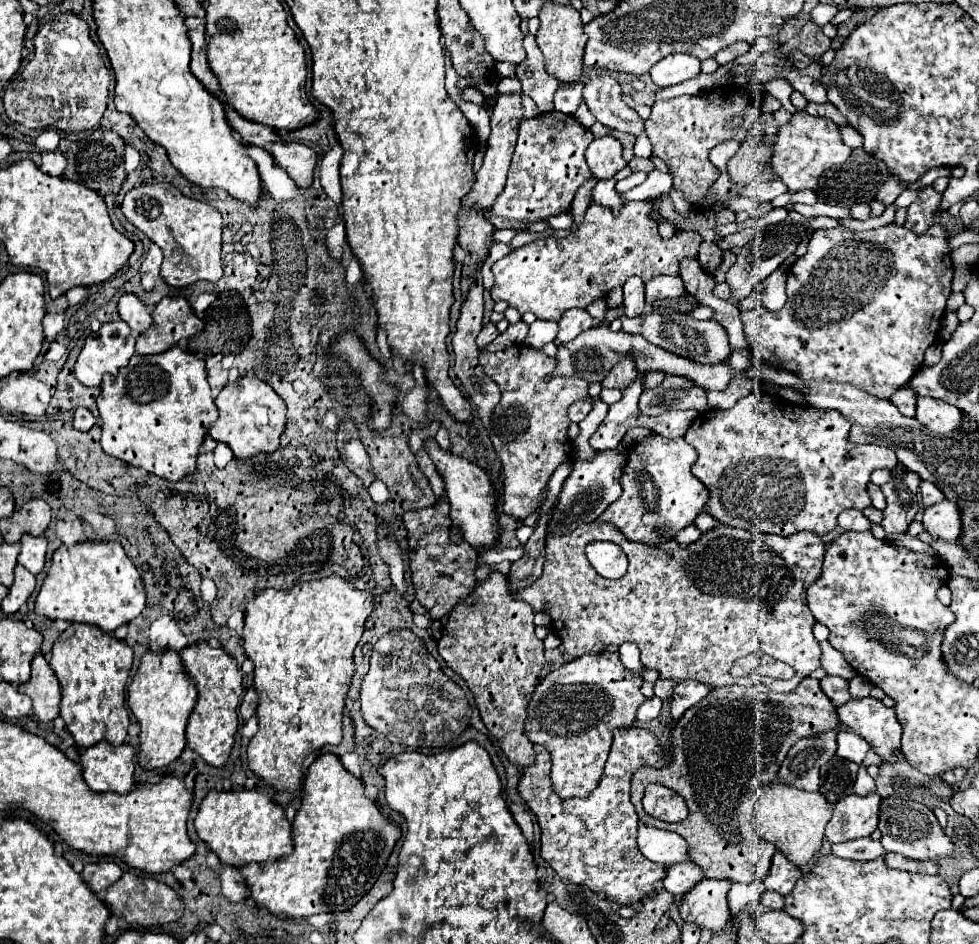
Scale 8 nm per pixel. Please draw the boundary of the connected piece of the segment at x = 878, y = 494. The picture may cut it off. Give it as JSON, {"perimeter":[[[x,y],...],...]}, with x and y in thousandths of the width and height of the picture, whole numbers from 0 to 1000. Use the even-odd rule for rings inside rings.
{"perimeter":[[[887,513],[887,523],[889,523],[889,528],[891,528],[891,536],[895,536],[897,540],[903,540],[905,538],[905,530],[903,530],[903,523],[901,523],[901,519],[895,515],[895,513]]]}

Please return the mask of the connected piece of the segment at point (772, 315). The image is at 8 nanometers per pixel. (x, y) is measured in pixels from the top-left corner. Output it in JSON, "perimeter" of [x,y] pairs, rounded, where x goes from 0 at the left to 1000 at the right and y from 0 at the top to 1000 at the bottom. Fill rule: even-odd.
{"perimeter":[[[907,237],[903,242],[895,242],[895,244],[887,244],[887,246],[866,246],[860,242],[850,242],[850,244],[834,244],[827,252],[825,258],[825,267],[821,271],[817,271],[811,282],[805,288],[805,297],[803,297],[803,311],[805,311],[805,320],[801,322],[799,328],[795,331],[787,331],[780,324],[772,324],[768,328],[762,328],[756,333],[758,343],[760,343],[760,354],[762,360],[766,364],[766,369],[770,373],[774,373],[782,386],[791,386],[795,390],[803,390],[805,394],[811,394],[813,398],[819,398],[819,403],[848,403],[854,407],[870,407],[876,413],[883,413],[895,422],[909,422],[915,411],[927,407],[932,403],[932,398],[936,396],[938,388],[944,381],[944,373],[948,367],[952,367],[958,358],[960,352],[960,339],[966,331],[966,318],[972,309],[970,299],[972,299],[972,282],[968,280],[968,258],[966,258],[966,244],[962,242],[962,237],[954,237],[950,239],[950,244],[942,250],[934,250],[934,246],[925,244],[923,239],[913,239]]]}

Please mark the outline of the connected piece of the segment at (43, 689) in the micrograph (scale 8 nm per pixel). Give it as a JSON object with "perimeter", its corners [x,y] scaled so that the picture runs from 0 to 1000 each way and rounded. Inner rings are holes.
{"perimeter":[[[43,693],[33,699],[33,718],[18,727],[22,735],[33,739],[33,752],[41,765],[53,765],[59,758],[61,748],[61,722]]]}

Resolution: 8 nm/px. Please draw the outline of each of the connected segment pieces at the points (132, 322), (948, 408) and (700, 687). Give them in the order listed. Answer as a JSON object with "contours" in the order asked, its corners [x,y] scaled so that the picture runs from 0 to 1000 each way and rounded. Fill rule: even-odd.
{"contours":[[[[127,311],[121,320],[123,337],[137,350],[137,354],[147,352],[155,343],[155,335],[151,333],[147,320],[139,311]]],[[[938,419],[938,434],[936,443],[952,458],[968,460],[983,449],[983,436],[974,432],[972,428],[966,428],[964,424],[950,424]]],[[[697,720],[686,735],[686,761],[693,763],[705,748],[715,744],[725,733],[725,727],[711,720]]]]}

